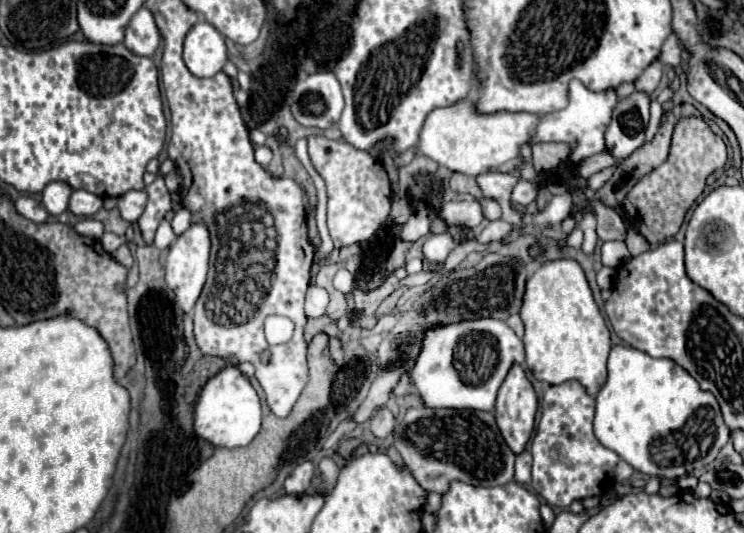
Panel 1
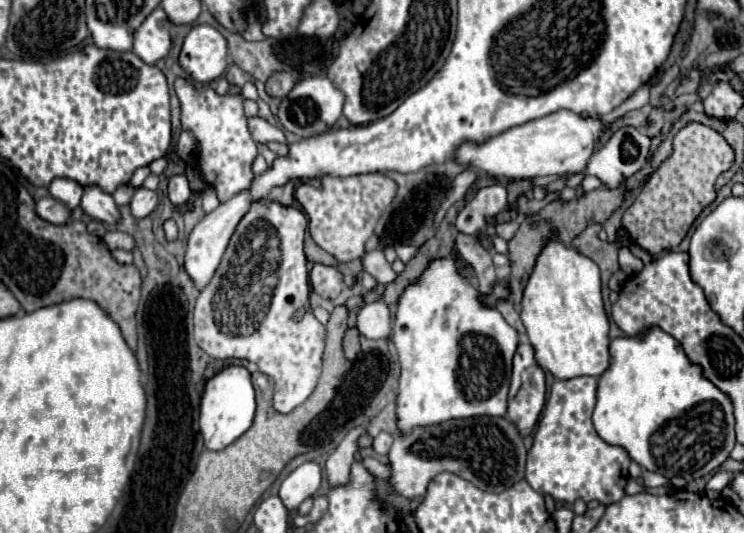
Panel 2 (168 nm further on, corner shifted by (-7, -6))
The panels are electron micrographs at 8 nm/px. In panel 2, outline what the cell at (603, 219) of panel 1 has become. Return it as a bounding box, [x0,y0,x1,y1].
[618,247,642,275]

